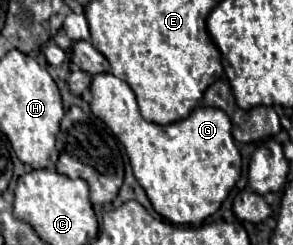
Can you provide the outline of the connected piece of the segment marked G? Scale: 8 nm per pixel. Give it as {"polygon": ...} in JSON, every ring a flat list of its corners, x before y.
{"polygon":[[95,74,91,82,91,112,103,120,111,129,113,135,125,146,125,152,131,160,133,174,137,182,147,192,155,212,159,212,163,218,167,218,173,224,201,224,207,216,215,214,221,206,221,202,227,198,229,190,235,186,241,174,241,154,233,142,231,136,231,120,229,116,219,108,199,106,195,108,187,118,161,126,143,120,139,114,139,106,135,100,133,90,127,82,113,74]]}

